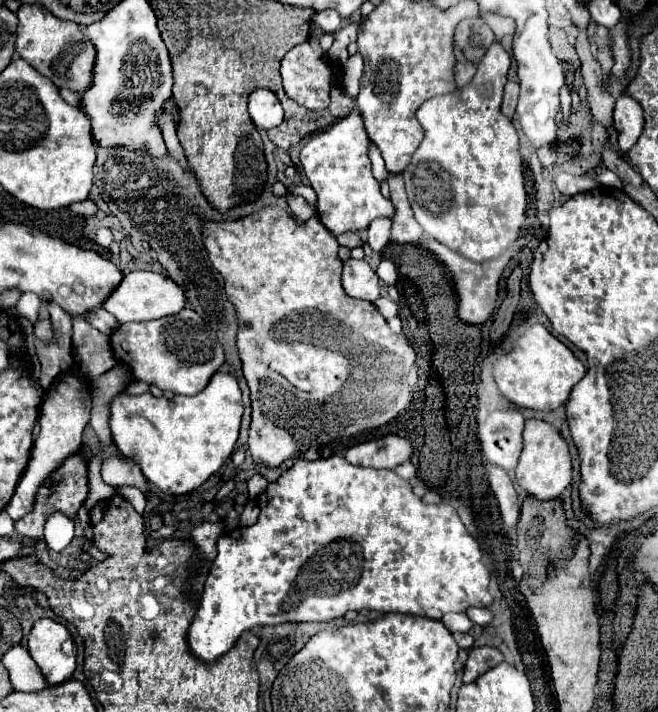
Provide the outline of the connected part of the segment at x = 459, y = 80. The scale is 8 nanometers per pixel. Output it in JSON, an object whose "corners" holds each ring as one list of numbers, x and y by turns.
{"corners":[[458,62,456,64,456,86,458,88,466,86,474,78,474,74,476,74,476,64,472,64,472,62]]}

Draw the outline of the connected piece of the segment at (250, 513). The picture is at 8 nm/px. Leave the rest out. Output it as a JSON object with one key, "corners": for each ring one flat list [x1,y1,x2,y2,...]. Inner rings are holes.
{"corners":[[250,500,246,506,244,506,244,510,242,510,242,514,240,514,240,526,252,526,256,520,258,520,258,514,260,514,260,510,258,510,258,506,256,506,256,502,254,500]]}

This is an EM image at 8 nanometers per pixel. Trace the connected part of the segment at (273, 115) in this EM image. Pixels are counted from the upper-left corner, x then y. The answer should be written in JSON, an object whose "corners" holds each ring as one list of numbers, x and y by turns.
{"corners":[[266,88,254,90,250,94,248,114,250,114,252,122,256,124,256,128,262,128,262,130,270,130,284,120,284,112,282,112,282,106,280,106,276,94]]}

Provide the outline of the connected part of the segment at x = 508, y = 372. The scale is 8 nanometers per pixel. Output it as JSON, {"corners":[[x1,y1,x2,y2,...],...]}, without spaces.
{"corners":[[534,324,528,328,516,342,510,354,502,356,494,366,494,380,500,392,520,408,532,408,542,412,552,412,570,396,570,390,576,382,580,382,586,374,584,364,572,354,568,346,564,346,558,338,554,338,546,326]]}

